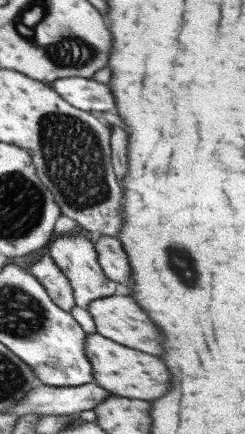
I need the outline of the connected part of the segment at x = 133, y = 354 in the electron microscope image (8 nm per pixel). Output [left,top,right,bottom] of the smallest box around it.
[84,334,168,400]

